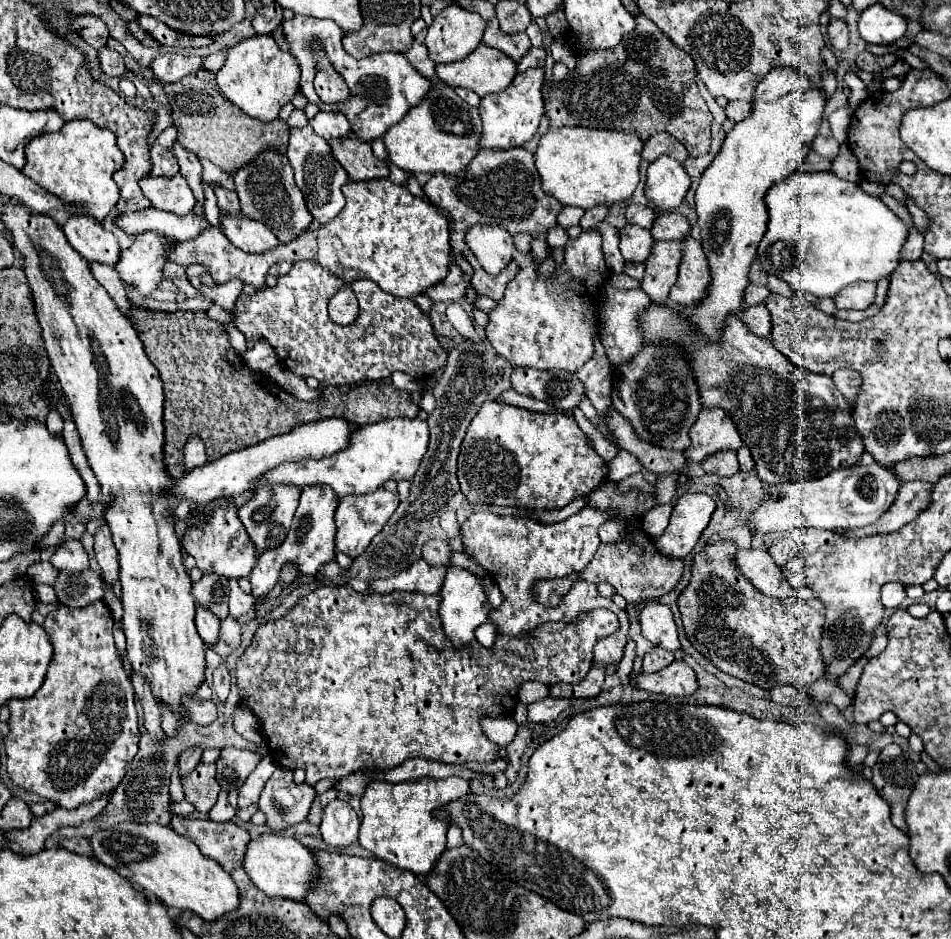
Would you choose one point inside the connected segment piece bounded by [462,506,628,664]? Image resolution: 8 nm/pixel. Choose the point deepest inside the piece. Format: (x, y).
(518, 552)

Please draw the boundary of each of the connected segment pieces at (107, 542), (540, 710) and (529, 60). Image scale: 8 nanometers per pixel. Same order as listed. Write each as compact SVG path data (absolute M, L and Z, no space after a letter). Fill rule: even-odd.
M102 522L102 526L94 534L94 552L96 552L96 562L102 570L102 576L110 584L114 584L114 580L118 578L118 550L112 542L112 532L106 522Z
M548 696L548 698L528 706L528 720L530 722L540 722L540 724L552 722L568 706L572 706L572 700L560 700L560 698L556 700L554 696Z
M532 48L518 64L518 72L526 72L528 68L542 68L544 66L544 58L546 58L546 50L544 48Z

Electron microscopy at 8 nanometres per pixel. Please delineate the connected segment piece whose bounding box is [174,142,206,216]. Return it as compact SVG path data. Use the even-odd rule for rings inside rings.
M176 142L176 158L178 158L178 164L180 164L180 172L182 176L186 178L188 186L192 188L194 196L196 196L196 206L192 208L192 212L196 212L196 216L204 216L204 202L206 202L206 196L204 196L204 186L202 186L202 164L196 156L192 156L192 152L186 152L178 142Z

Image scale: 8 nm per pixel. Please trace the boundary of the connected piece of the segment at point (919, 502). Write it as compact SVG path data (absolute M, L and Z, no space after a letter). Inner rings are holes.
M906 482L904 488L900 488L900 496L896 496L896 504L892 504L892 508L888 512L884 512L884 516L880 516L880 520L876 520L876 524L870 524L868 528L862 528L858 532L848 532L848 536L872 536L872 534L888 534L888 532L896 532L902 526L906 526L908 522L912 522L922 510L928 508L928 504L932 502L932 490L934 484L930 482Z

